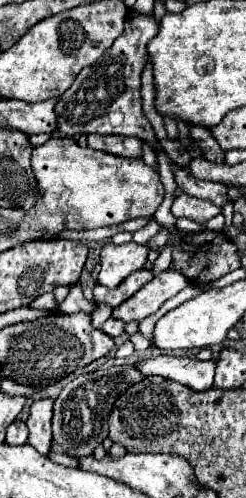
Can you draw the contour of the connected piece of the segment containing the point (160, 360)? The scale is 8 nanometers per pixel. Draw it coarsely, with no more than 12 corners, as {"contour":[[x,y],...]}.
{"contour":[[158,356],[134,364],[144,376],[164,376],[208,390],[216,362]]}

